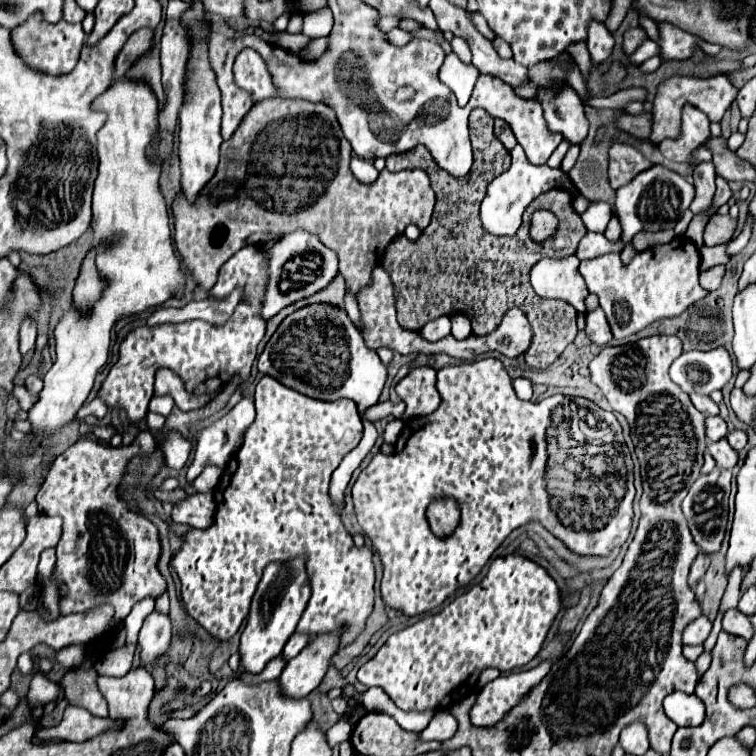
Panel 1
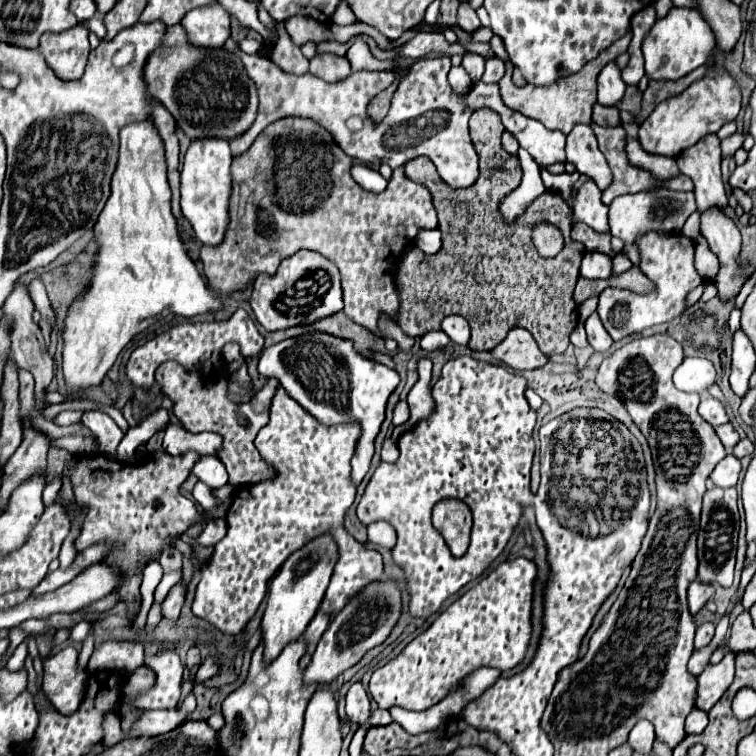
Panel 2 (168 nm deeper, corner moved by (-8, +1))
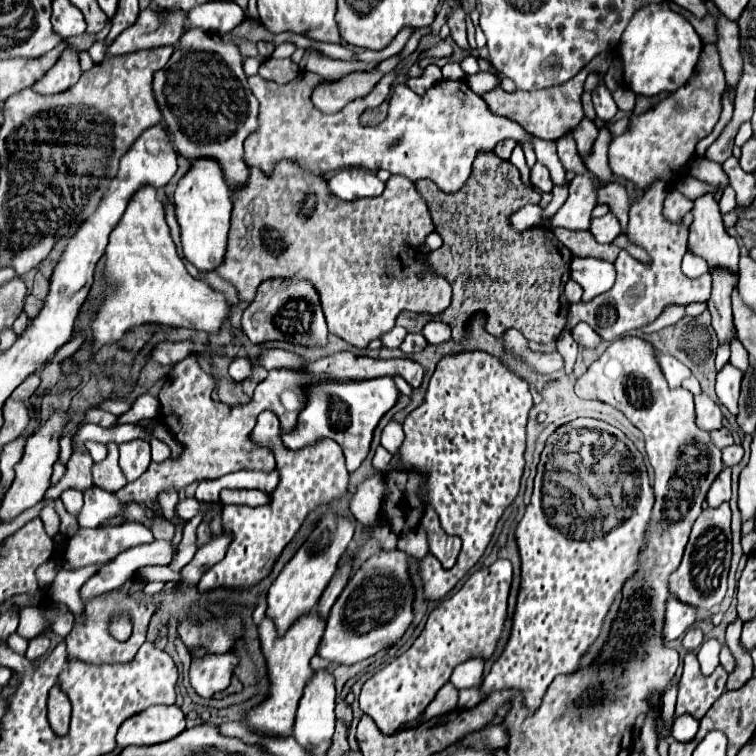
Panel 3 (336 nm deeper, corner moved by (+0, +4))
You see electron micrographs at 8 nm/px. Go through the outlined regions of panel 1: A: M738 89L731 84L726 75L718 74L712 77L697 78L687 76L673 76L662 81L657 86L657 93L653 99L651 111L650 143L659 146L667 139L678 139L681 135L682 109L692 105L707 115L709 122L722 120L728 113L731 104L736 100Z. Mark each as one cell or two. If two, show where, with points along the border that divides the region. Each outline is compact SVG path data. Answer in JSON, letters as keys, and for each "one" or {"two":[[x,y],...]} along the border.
{"A":"one"}

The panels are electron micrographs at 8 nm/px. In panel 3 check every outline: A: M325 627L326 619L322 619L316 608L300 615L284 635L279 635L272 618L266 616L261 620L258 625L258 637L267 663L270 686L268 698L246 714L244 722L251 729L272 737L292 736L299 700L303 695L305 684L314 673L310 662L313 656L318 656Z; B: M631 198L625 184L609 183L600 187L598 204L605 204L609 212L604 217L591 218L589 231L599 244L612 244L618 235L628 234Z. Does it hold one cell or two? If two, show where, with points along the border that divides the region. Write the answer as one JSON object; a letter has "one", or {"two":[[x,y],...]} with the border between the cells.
{"A":"one","B":{"two":[[609,211],[616,219],[621,233]]}}

